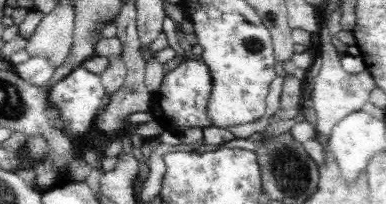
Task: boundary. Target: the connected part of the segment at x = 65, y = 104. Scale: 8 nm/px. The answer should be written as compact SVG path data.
M83 66L55 85L50 99L61 109L62 129L72 138L94 133L97 111L105 94L100 76Z

